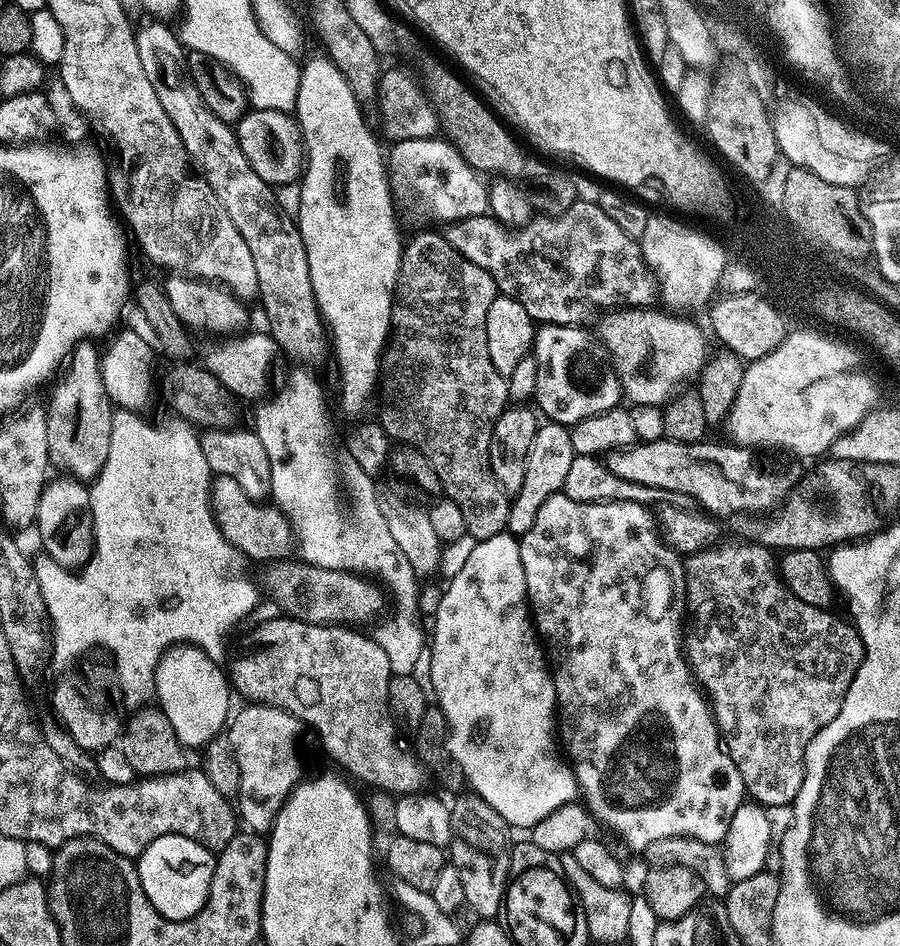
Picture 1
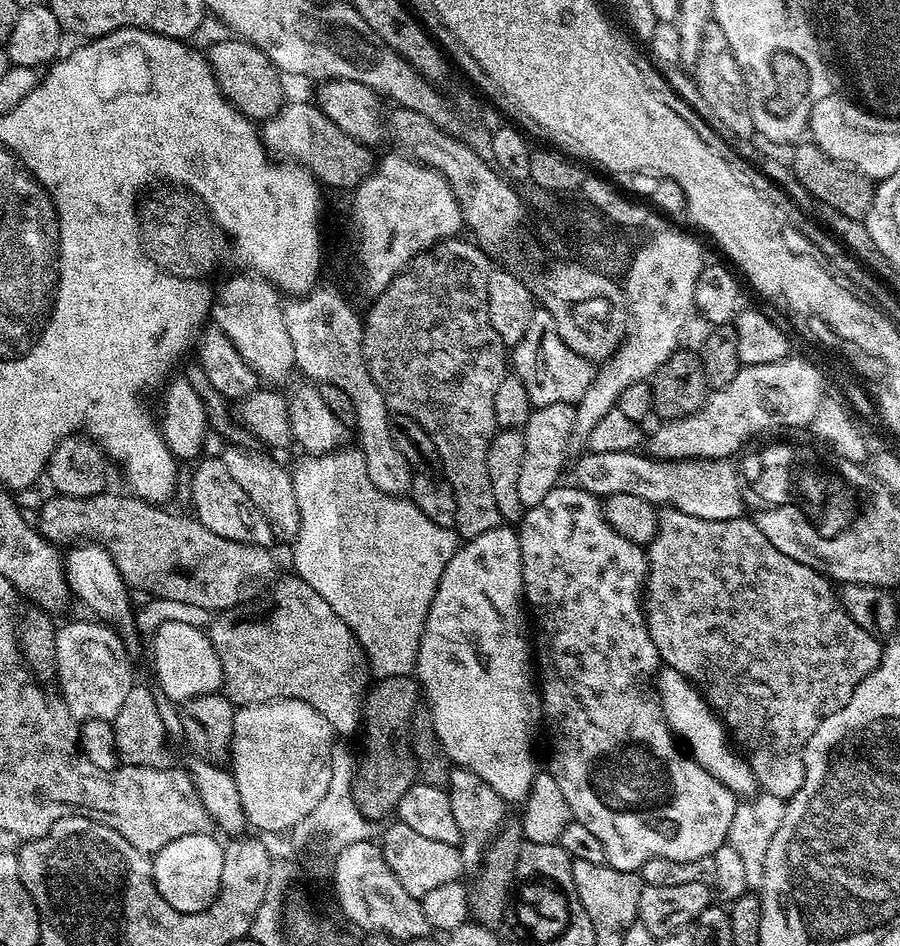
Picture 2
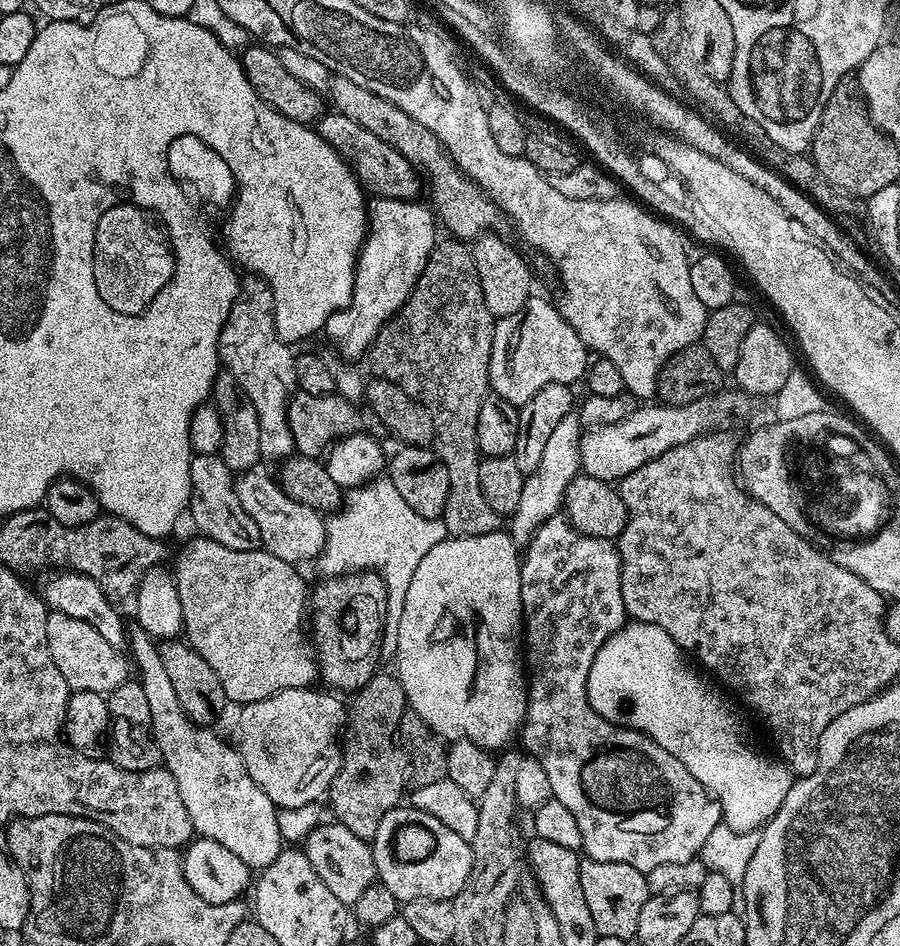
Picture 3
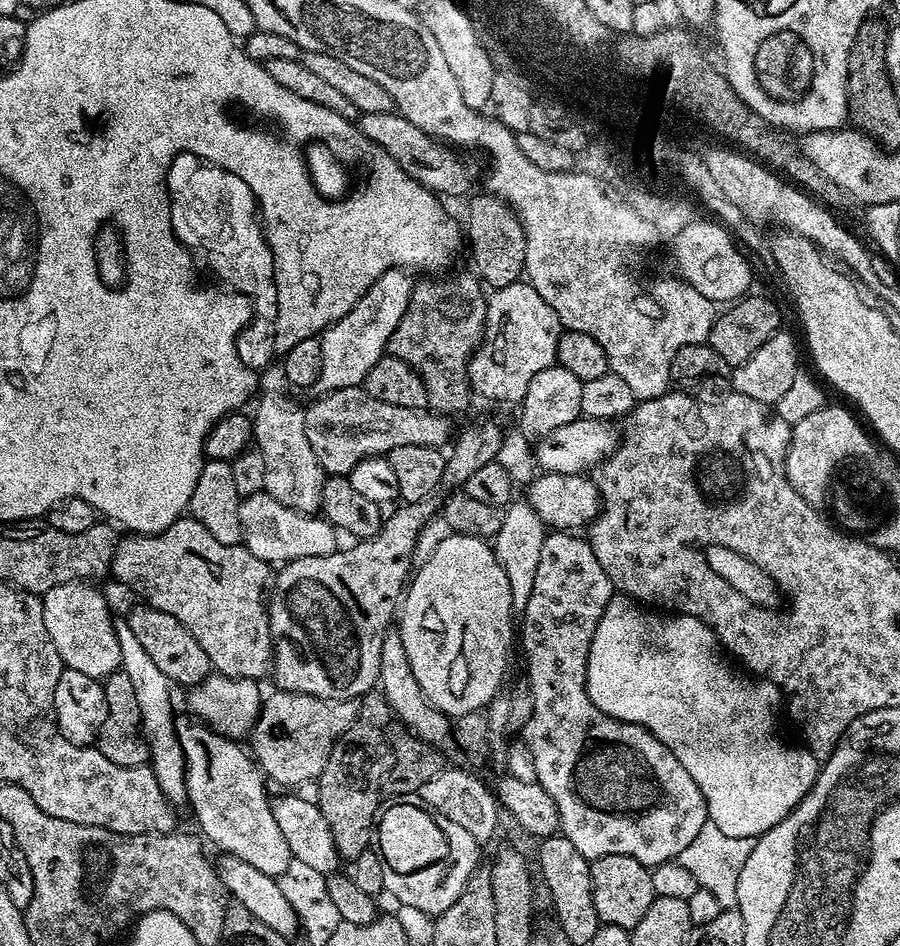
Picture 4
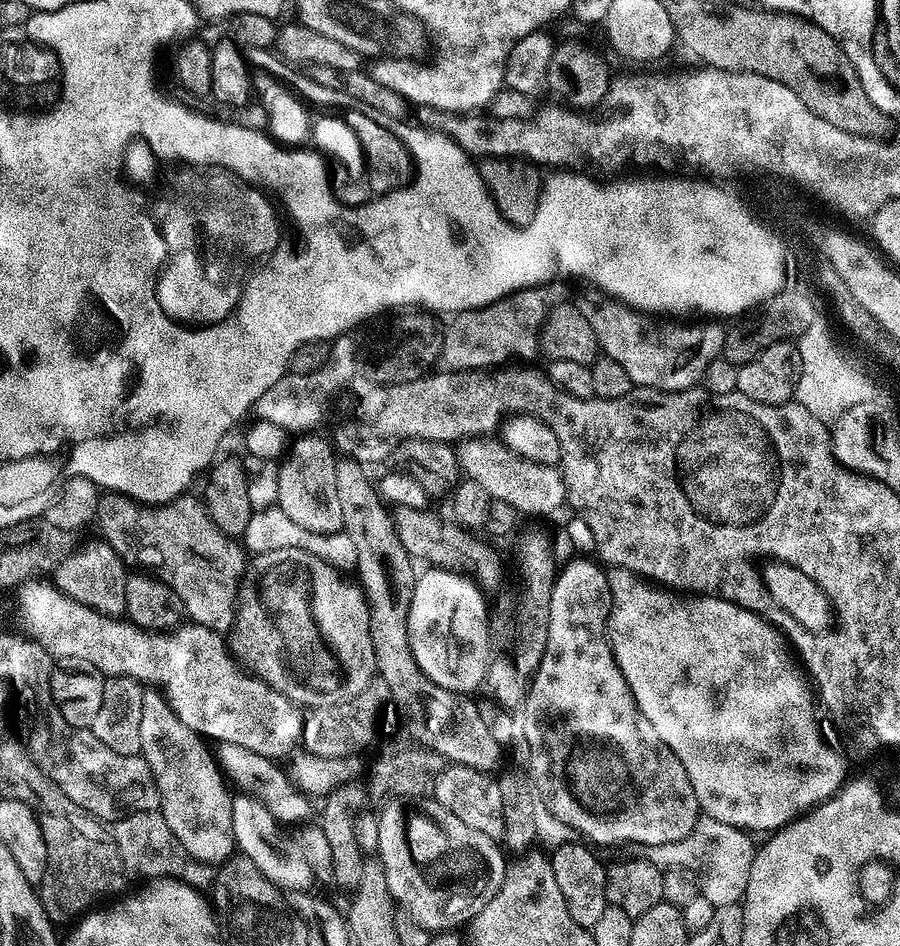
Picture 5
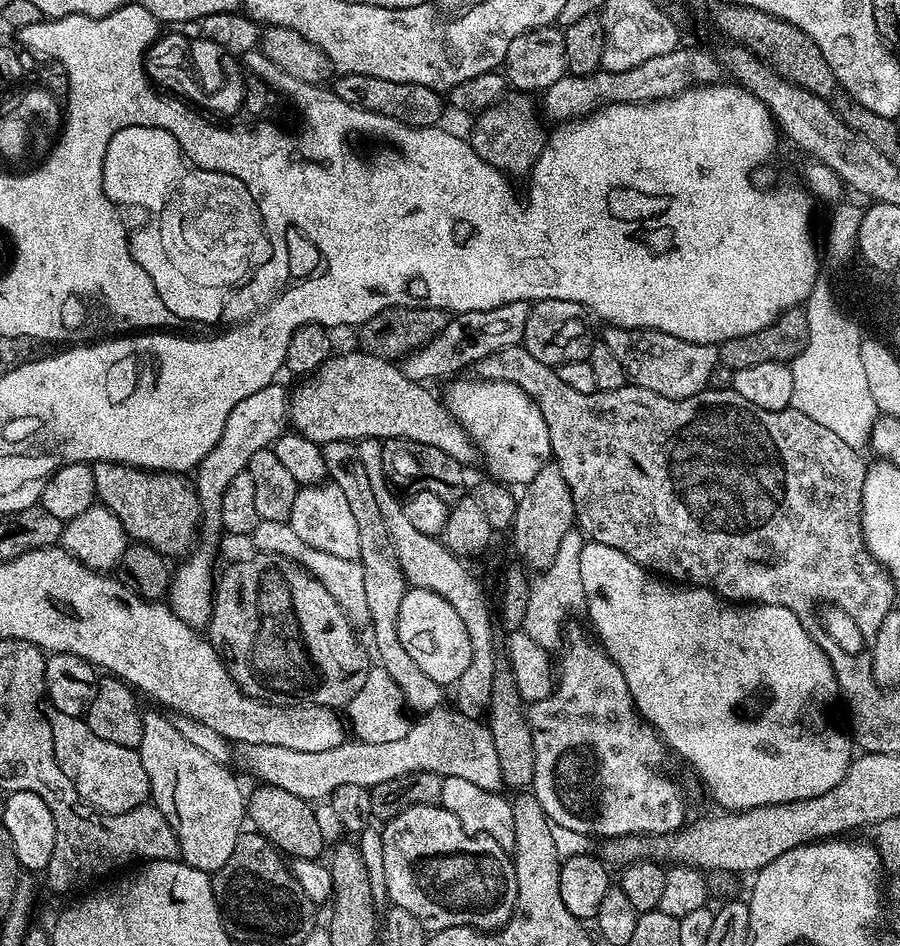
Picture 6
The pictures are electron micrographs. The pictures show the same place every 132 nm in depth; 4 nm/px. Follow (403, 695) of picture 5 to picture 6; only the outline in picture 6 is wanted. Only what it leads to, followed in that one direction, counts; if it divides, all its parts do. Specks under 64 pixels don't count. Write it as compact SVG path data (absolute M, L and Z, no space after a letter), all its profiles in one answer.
M351 440L326 442L322 447L327 479L336 484L342 494L346 494L346 503L350 505L350 511L358 522L358 538L362 545L359 561L362 566L362 582L366 585L366 604L370 629L372 628L371 647L374 649L375 659L377 656L380 659L377 660L379 667L384 668L386 674L394 678L394 682L398 682L405 703L413 713L432 712L445 703L445 689L434 682L434 678L427 676L422 666L418 666L418 662L410 658L410 654L406 654L406 646L402 646L402 638L398 638L398 609L402 606L406 581L398 562L398 554L394 550L394 542L390 538L390 530L386 530L386 522L382 522L382 510L378 510L374 489L362 466L362 458L358 458L356 444Z

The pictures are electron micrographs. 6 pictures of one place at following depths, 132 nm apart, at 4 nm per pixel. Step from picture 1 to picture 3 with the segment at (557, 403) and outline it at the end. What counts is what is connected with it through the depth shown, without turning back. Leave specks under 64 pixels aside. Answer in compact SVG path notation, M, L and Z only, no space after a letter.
M539 294L529 296L520 308L520 311L501 316L496 320L496 333L492 339L492 353L488 367L488 386L495 395L502 397L506 402L522 406L542 390L542 386L551 384L575 385L575 380L585 375L590 363L589 349L584 347L582 338L562 318L559 307L548 300L543 300Z

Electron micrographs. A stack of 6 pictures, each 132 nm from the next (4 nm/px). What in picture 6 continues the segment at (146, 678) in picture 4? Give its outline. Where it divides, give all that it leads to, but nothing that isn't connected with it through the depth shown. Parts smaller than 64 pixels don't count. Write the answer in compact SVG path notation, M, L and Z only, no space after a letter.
M163 711L143 713L142 742L139 746L142 766L146 766L146 774L152 787L151 803L170 822L180 847L179 859L194 866L198 870L215 874L219 868L226 866L230 853L234 851L234 842L238 842L240 833L246 824L246 792L240 789L240 784L228 773L225 765L214 762L210 754L202 754L198 746L194 746L178 730L174 730L171 719Z

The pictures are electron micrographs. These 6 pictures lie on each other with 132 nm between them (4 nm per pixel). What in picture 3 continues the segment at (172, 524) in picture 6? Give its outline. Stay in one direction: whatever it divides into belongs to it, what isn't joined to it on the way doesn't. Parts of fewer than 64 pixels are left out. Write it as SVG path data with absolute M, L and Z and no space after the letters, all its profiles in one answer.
M208 536L193 537L177 554L174 569L184 615L183 635L192 649L206 658L210 670L218 674L225 701L233 700L236 706L243 706L262 702L287 688L312 688L318 680L318 664L306 643L305 633L303 636L299 632L300 623L306 620L310 588L296 573L297 565L282 562L282 558L274 558L274 554L263 550L230 550L230 546L222 546L222 542L214 542Z

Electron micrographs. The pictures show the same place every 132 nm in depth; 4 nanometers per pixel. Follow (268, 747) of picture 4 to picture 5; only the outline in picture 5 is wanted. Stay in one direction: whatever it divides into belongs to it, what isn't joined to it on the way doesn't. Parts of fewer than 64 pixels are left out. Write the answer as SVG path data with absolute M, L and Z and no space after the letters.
M373 679L352 700L343 700L341 704L327 704L324 708L313 708L303 717L303 751L310 756L320 756L324 760L339 761L340 756L348 756L359 748L364 748L376 732L376 719L380 716L380 707L389 699L388 687L382 679Z

